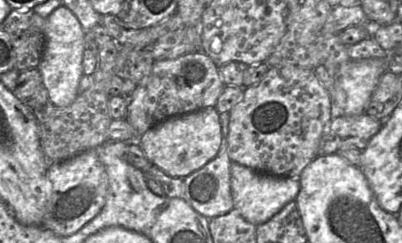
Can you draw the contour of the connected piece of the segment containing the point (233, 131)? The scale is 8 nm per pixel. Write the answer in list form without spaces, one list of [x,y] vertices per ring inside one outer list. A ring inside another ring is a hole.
[[[293,65],[270,67],[258,84],[244,89],[243,98],[229,114],[226,144],[232,162],[268,175],[295,178],[319,155],[321,138],[332,120],[331,99],[314,70]]]

